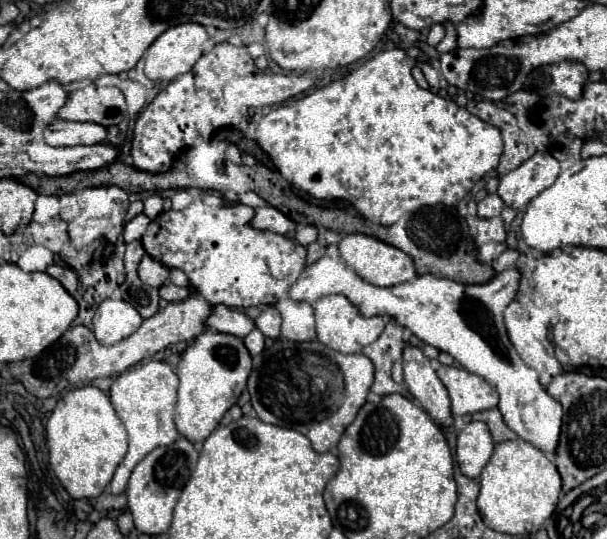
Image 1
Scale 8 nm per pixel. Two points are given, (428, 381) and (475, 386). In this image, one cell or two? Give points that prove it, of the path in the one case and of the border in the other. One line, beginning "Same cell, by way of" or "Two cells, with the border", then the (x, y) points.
Two cells, with the border (436, 371), (442, 384), (445, 384), (446, 392), (448, 392), (450, 397), (451, 413), (456, 418)

